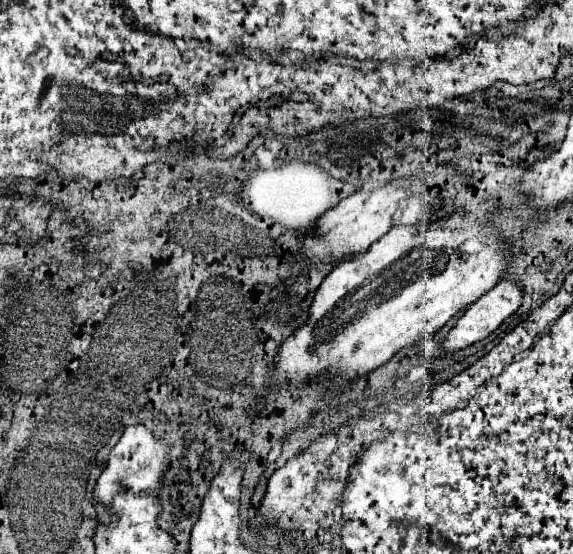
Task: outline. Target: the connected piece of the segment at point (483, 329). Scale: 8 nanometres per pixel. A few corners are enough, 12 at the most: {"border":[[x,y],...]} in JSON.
{"border":[[500,281],[458,319],[446,351],[488,337],[520,309],[524,287]]}

